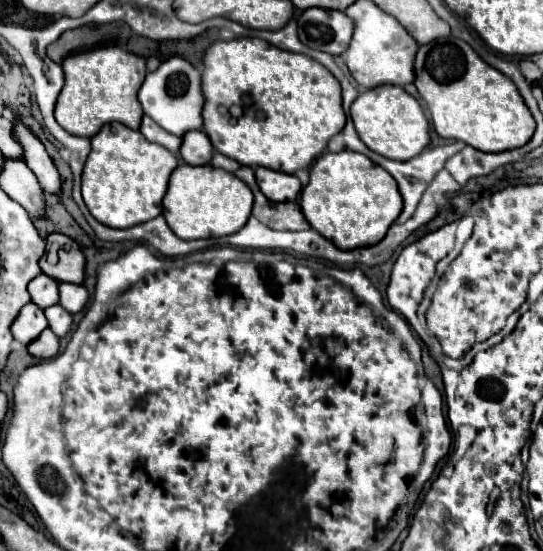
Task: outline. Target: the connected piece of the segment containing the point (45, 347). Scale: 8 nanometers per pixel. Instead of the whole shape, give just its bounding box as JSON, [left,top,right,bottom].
[28,329,60,359]

